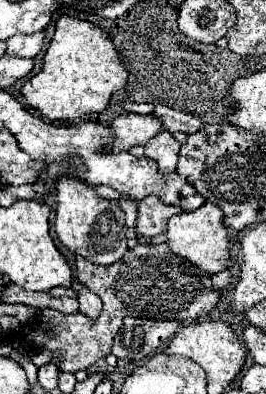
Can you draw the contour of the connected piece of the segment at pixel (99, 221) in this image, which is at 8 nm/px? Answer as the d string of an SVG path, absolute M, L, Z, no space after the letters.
M67 175L57 183L55 233L71 253L81 255L97 265L111 265L119 261L127 251L127 225L117 201L99 197L89 183Z

